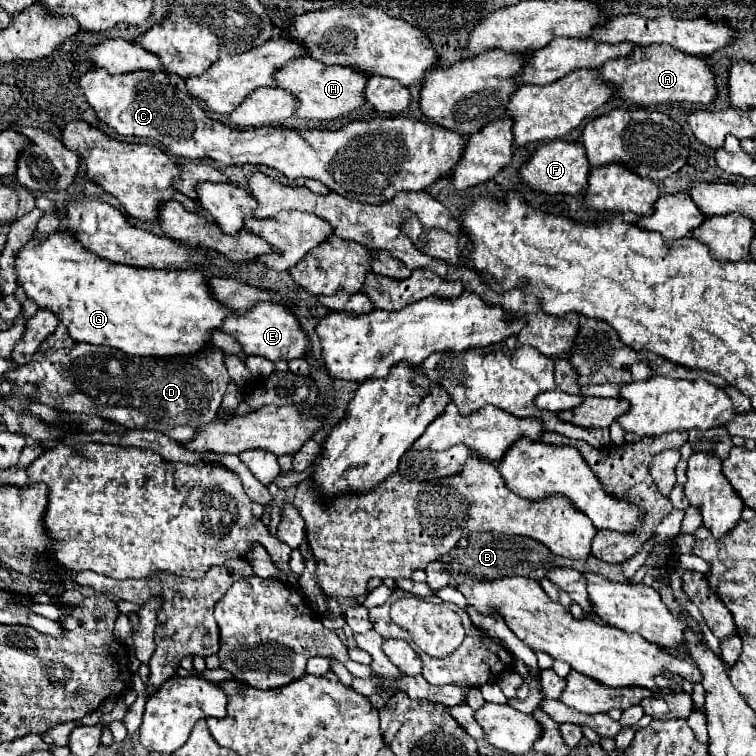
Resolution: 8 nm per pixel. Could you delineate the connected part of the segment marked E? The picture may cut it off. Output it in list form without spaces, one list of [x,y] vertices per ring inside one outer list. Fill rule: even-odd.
[[[256,303],[254,307],[250,307],[250,311],[232,313],[224,319],[222,331],[232,335],[242,345],[246,355],[260,355],[270,361],[298,359],[310,351],[306,335],[300,331],[300,325],[294,315],[276,303]]]

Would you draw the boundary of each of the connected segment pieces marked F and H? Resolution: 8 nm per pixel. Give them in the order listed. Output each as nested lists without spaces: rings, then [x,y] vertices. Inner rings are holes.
[[[552,141],[542,145],[530,161],[526,161],[520,169],[522,181],[534,191],[534,193],[546,193],[546,195],[576,195],[588,185],[590,175],[590,163],[586,159],[584,147],[580,143],[566,143],[566,141]]]
[[[310,57],[292,59],[290,63],[286,63],[286,67],[282,67],[282,71],[276,71],[278,87],[290,91],[296,99],[294,115],[298,119],[336,119],[344,113],[350,113],[352,109],[360,107],[364,101],[366,79],[368,75],[358,73],[350,67],[340,67],[340,65],[326,67]]]

